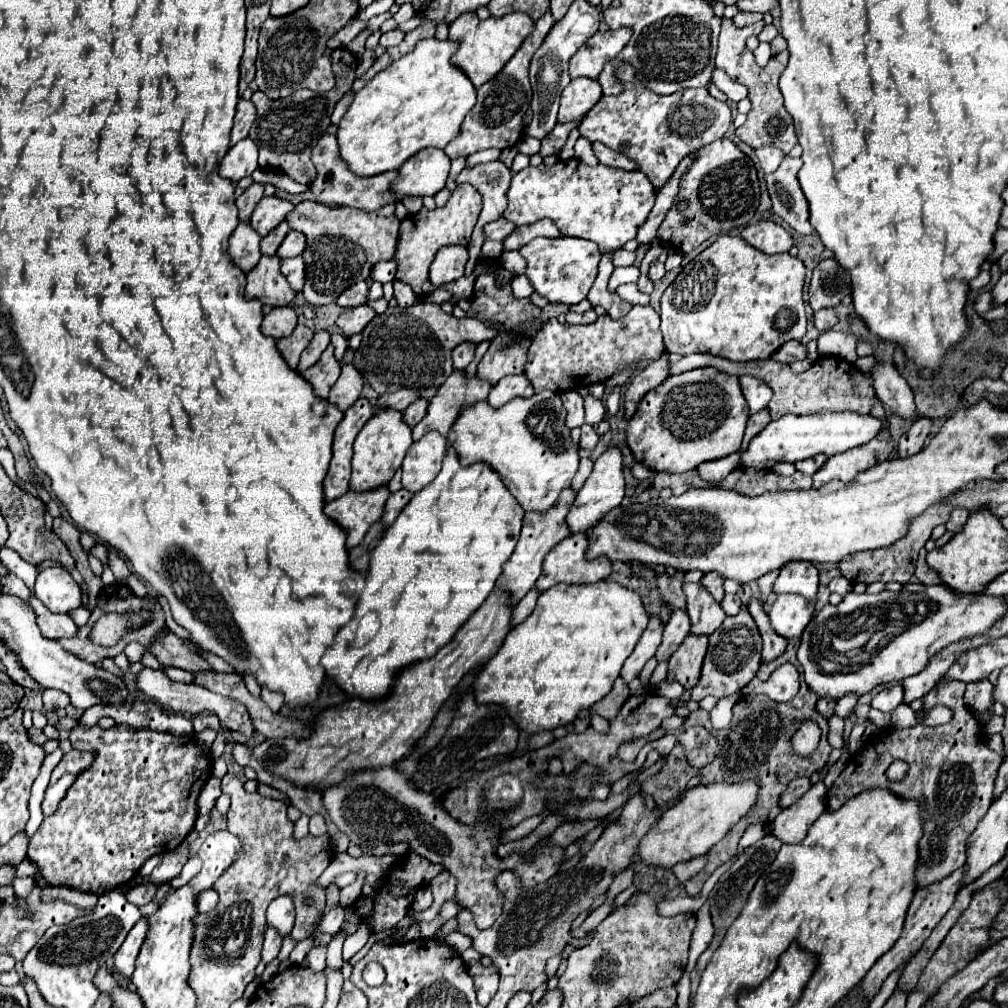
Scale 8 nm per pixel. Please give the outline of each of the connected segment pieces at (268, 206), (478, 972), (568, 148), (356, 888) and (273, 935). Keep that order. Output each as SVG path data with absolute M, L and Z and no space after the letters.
M276 195L262 197L260 203L256 205L252 217L250 217L250 225L260 235L268 235L268 231L274 229L276 225L280 225L292 209L294 209L294 205L286 199L280 199Z
M474 963L474 965L468 965L468 973L474 979L478 1001L486 1007L492 995L498 991L498 969L494 965L482 967L480 963Z
M575 128L570 132L569 137L559 155L561 160L568 160L574 156L574 145L579 137L580 133L578 128Z
M360 872L358 873L358 876L358 879L354 883L347 885L340 890L341 906L346 907L347 905L353 904L355 900L362 895L362 887L364 885L366 873Z
M268 929L264 939L266 939L266 941L264 941L264 947L262 947L262 961L264 961L266 965L270 965L270 963L278 957L278 953L280 953L282 937L280 937L274 929Z

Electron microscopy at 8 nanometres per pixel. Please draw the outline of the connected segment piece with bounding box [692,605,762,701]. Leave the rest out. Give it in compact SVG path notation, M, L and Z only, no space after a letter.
M744 605L736 617L726 617L722 627L710 635L710 645L704 657L702 675L692 689L692 699L702 701L706 695L714 695L720 699L724 695L740 691L756 675L762 661L760 653L762 653L762 637L758 633L752 615L748 613L748 607Z

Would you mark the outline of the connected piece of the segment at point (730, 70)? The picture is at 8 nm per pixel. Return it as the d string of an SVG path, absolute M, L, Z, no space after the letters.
M722 17L720 45L718 45L718 53L716 53L716 67L724 69L730 79L734 79L734 81L738 81L738 83L742 83L742 85L748 87L748 99L752 101L752 111L748 113L746 123L736 129L738 137L744 143L748 143L750 147L754 147L754 149L764 147L764 145L774 145L774 147L782 149L784 153L788 153L798 143L792 117L784 109L782 95L780 95L780 89L778 89L778 79L780 79L782 71L788 65L788 51L782 51L782 53L774 55L770 59L770 63L764 69L760 69L756 65L754 53L746 47L746 40L750 36L757 36L762 31L764 25L763 21L758 21L744 27L744 29L738 29L732 19Z

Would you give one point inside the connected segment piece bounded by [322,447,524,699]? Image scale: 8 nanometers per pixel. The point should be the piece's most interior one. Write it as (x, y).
(437, 563)

